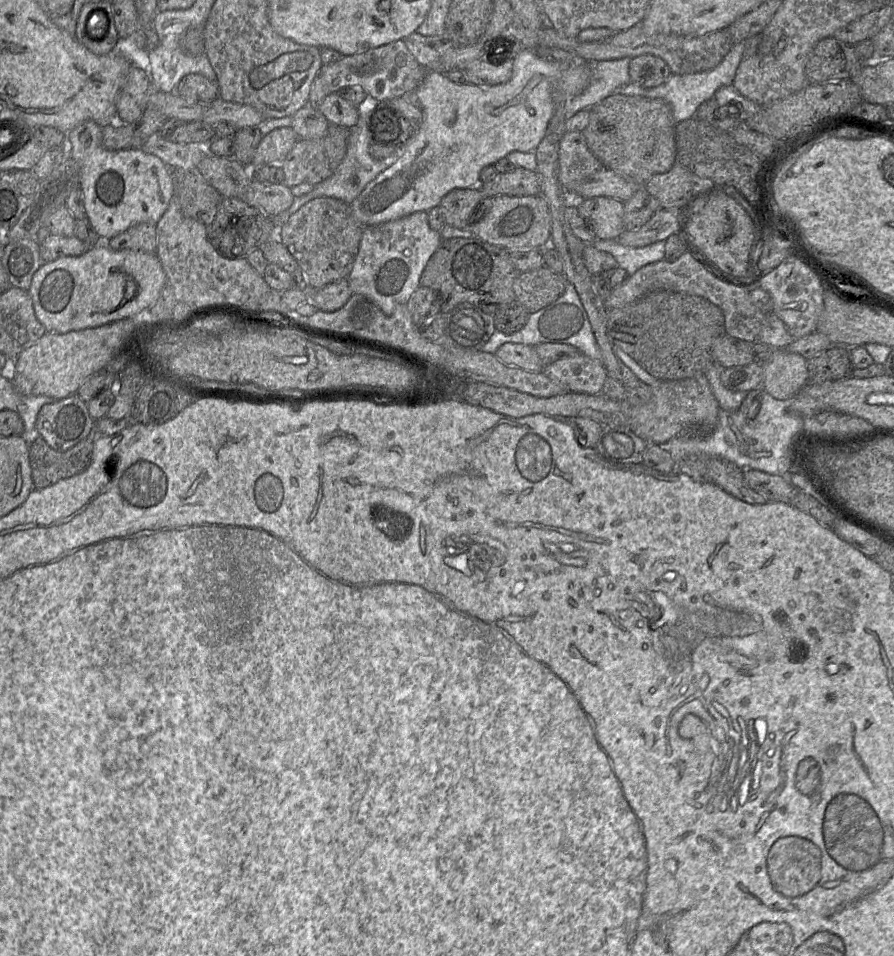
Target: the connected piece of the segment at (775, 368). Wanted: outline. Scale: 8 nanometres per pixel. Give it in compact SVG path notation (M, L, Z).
M775 349L763 362L764 381L762 388L775 399L788 400L796 396L808 382L807 360L799 354L786 349Z

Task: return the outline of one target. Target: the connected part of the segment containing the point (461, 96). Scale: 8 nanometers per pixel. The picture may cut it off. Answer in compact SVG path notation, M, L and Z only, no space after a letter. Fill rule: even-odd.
M525 48L520 50L514 57L512 77L509 81L496 85L474 85L459 84L451 81L444 73L439 71L430 71L416 88L415 93L421 101L423 111L423 121L417 134L403 148L401 157L389 168L381 172L374 180L369 182L361 191L358 197L350 204L354 217L363 226L374 226L389 221L397 220L413 214L415 212L428 212L430 209L440 205L442 198L454 189L471 188L479 184L480 172L489 165L494 165L501 158L507 157L511 152L534 152L545 136L548 124L553 116L557 105L564 105L576 95L582 93L588 86L591 77L591 66L585 61L572 59L567 64L556 62L547 57L542 57L540 51Z

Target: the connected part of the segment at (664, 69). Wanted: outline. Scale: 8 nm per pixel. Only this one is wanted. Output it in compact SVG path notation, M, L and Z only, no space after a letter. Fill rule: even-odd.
M651 54L636 56L630 61L631 81L643 88L653 88L663 84L672 72L660 57Z

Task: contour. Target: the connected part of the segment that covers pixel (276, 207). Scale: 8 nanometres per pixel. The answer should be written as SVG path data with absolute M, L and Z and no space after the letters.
M253 178L242 199L264 214L274 217L292 205L294 195L285 184L269 184Z

